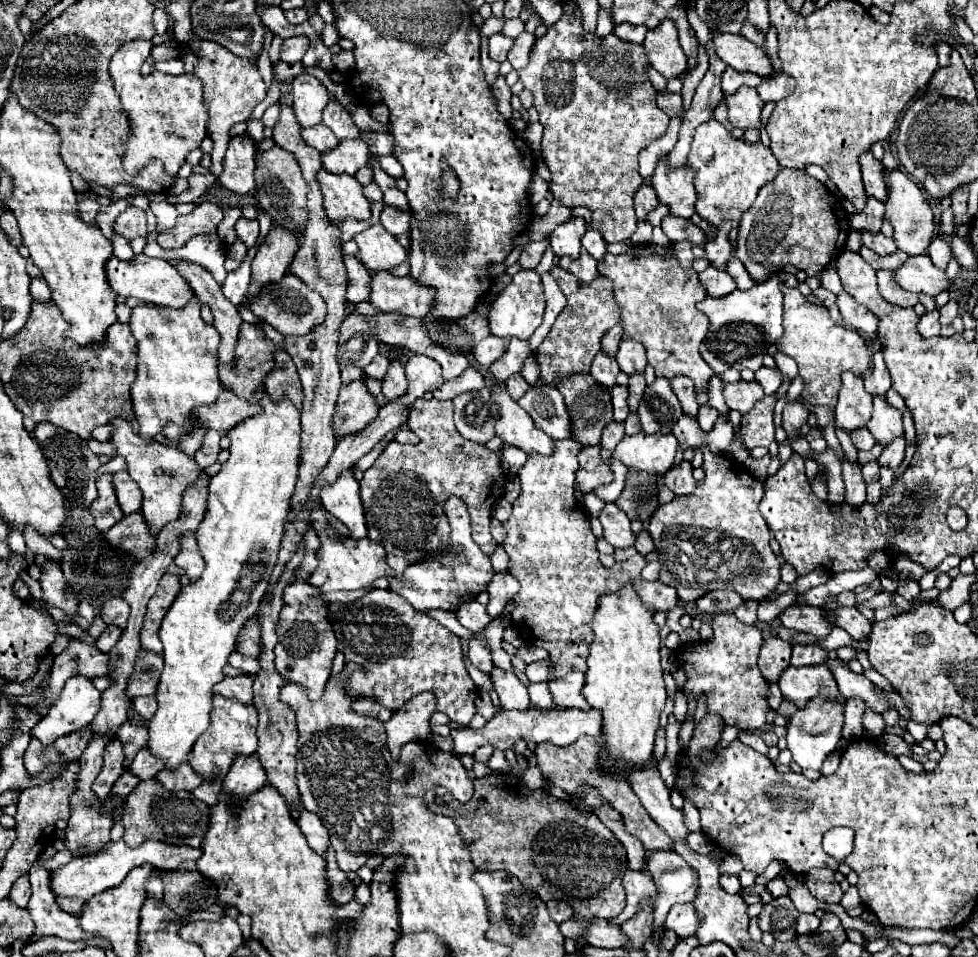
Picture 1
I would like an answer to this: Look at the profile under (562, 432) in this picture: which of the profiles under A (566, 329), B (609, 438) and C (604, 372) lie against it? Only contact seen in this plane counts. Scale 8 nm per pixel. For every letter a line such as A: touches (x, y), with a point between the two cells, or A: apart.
A: touches (546, 384)
B: apart
C: apart

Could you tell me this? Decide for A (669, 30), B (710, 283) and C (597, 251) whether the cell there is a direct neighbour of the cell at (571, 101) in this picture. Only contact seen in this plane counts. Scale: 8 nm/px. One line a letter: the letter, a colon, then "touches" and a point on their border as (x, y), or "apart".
A: touches (645, 53)
B: apart
C: touches (600, 233)

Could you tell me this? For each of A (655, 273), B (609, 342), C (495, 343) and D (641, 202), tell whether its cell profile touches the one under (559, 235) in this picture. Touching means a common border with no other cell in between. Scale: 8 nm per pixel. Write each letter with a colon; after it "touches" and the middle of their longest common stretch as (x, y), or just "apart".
A: apart
B: apart
C: apart
D: apart

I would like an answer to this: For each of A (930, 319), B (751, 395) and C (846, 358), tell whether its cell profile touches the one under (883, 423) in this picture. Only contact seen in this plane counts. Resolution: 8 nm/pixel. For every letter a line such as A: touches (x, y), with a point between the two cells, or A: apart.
A: apart
B: apart
C: apart

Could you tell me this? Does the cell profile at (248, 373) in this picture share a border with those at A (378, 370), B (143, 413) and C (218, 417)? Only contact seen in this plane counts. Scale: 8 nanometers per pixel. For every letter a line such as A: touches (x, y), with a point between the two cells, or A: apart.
A: apart
B: touches (218, 375)
C: touches (237, 394)

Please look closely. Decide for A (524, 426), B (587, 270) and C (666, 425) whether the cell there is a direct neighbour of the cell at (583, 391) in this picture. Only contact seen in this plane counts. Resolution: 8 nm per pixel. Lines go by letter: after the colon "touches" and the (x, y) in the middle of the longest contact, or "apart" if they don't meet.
A: apart
B: apart
C: apart

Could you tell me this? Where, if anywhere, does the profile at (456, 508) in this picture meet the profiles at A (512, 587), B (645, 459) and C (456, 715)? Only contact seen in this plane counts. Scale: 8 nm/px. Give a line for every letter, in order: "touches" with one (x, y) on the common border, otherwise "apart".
A: touches (490, 582)
B: apart
C: touches (406, 601)

